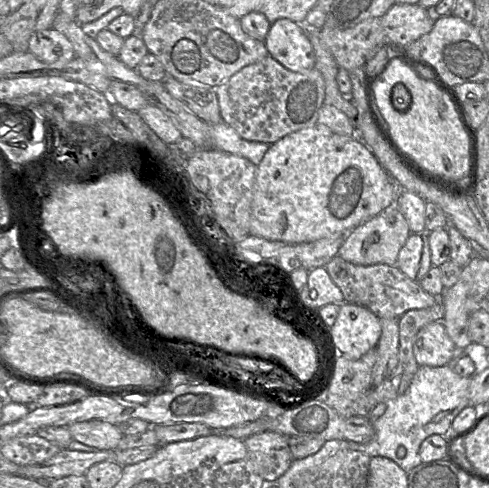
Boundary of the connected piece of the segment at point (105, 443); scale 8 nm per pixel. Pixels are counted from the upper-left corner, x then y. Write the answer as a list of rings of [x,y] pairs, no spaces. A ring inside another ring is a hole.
[[[102,420],[76,422],[71,424],[68,430],[73,440],[97,450],[115,449],[122,438],[118,425]]]

